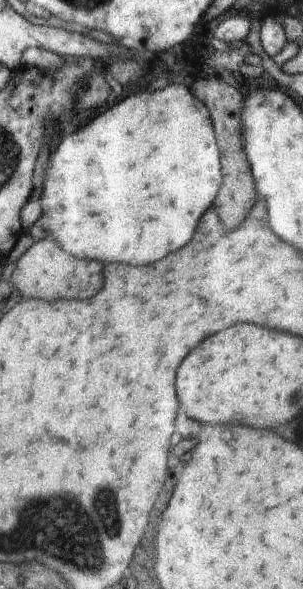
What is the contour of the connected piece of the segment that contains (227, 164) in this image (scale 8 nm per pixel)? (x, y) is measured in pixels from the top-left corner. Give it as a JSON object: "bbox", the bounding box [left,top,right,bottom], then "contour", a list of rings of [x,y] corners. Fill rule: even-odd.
{"bbox":[190,77,258,228],"contour":[[[217,77],[195,80],[190,92],[195,98],[203,102],[212,118],[222,172],[222,181],[218,188],[217,198],[215,198],[215,208],[217,208],[217,214],[221,216],[221,222],[225,224],[225,228],[235,228],[249,214],[249,208],[255,204],[255,200],[258,198],[258,194],[255,194],[255,179],[242,140],[240,112],[243,110],[244,97],[231,84],[227,84]]]}

